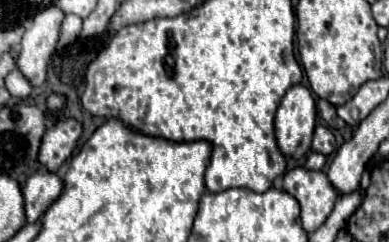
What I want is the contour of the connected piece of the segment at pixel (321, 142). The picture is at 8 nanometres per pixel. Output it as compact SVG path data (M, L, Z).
M323 125L315 127L315 133L313 133L313 151L319 151L323 155L329 155L331 151L335 151L335 137Z

